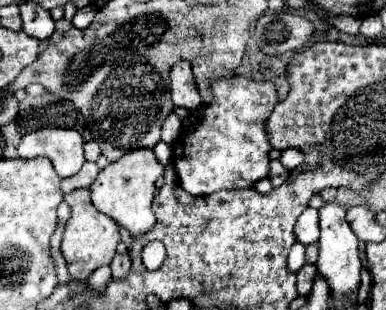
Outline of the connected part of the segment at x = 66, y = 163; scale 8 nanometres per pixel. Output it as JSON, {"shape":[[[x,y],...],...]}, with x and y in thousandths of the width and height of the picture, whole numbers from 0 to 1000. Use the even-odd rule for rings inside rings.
{"shape":[[[109,413],[67,432],[47,465],[52,510],[98,510],[119,503],[135,516],[145,561],[155,574],[192,568],[212,529],[218,452],[207,426],[181,413]]]}

